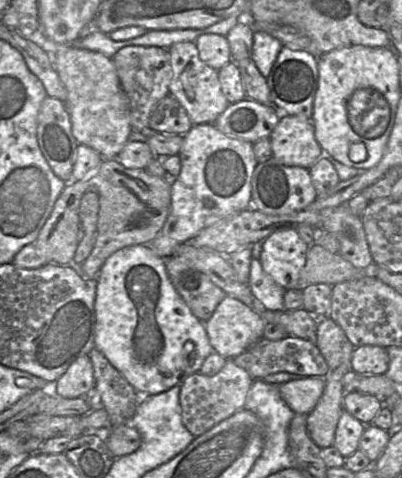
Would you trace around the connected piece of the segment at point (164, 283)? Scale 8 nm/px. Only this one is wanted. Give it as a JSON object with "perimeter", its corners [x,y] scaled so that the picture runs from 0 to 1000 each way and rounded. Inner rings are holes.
{"perimeter":[[[371,513],[318,515],[281,529],[241,577],[236,728],[353,828],[388,826],[448,805],[470,785],[493,780],[510,751],[532,738],[505,674],[475,659],[433,603],[410,544]]]}

